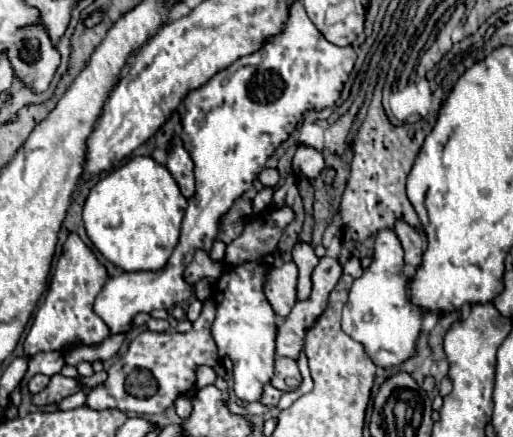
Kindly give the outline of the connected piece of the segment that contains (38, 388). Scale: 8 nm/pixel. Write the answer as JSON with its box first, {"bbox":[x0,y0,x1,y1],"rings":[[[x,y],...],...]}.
{"bbox":[28,374,50,394],"rings":[[[36,374],[36,376],[30,378],[30,382],[28,382],[28,390],[30,390],[32,394],[38,394],[38,392],[42,392],[42,390],[48,386],[48,382],[50,382],[50,376]]]}

